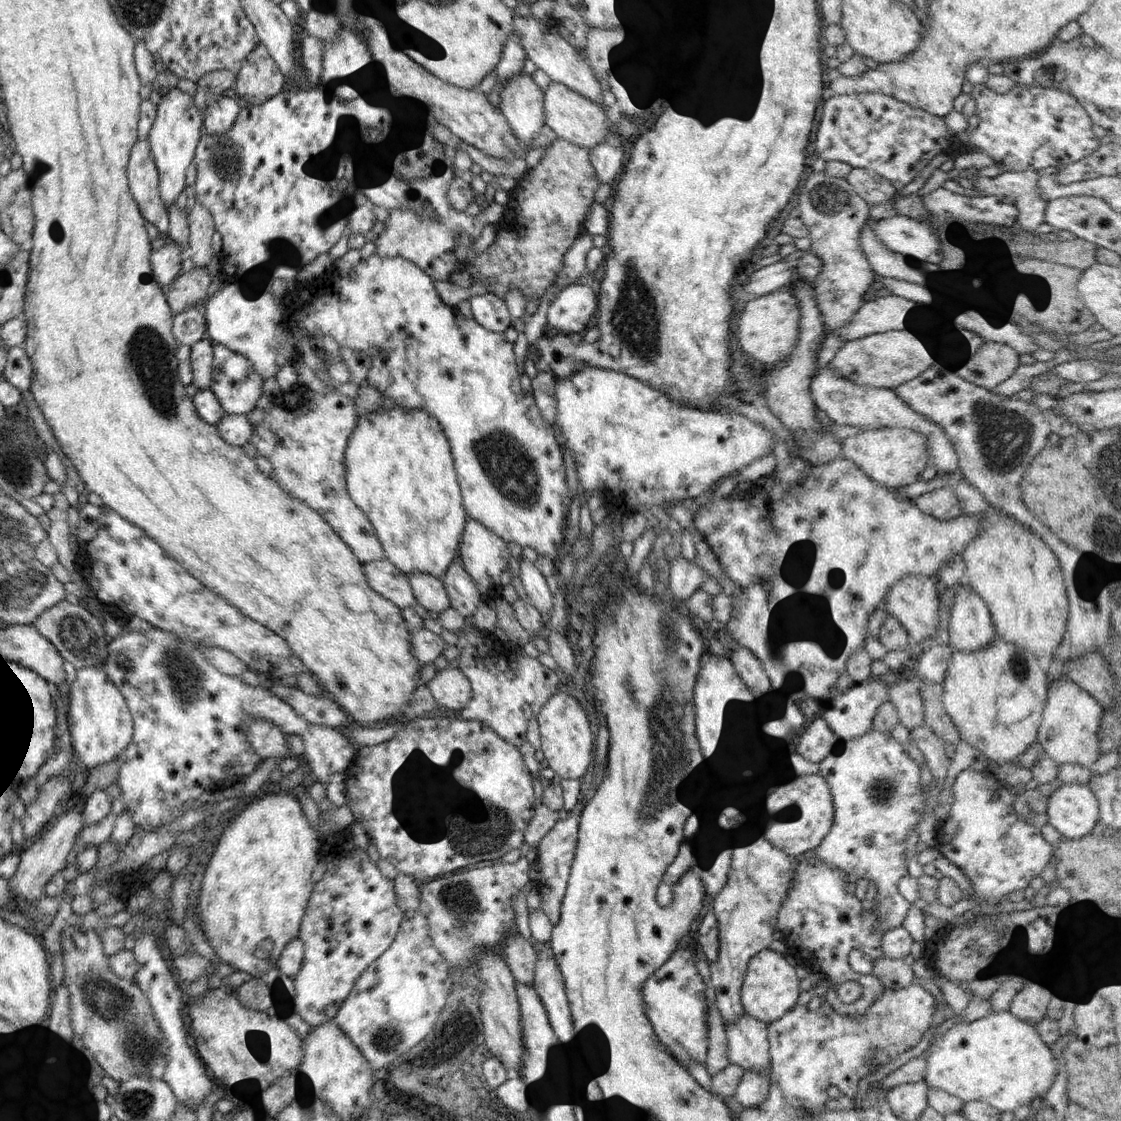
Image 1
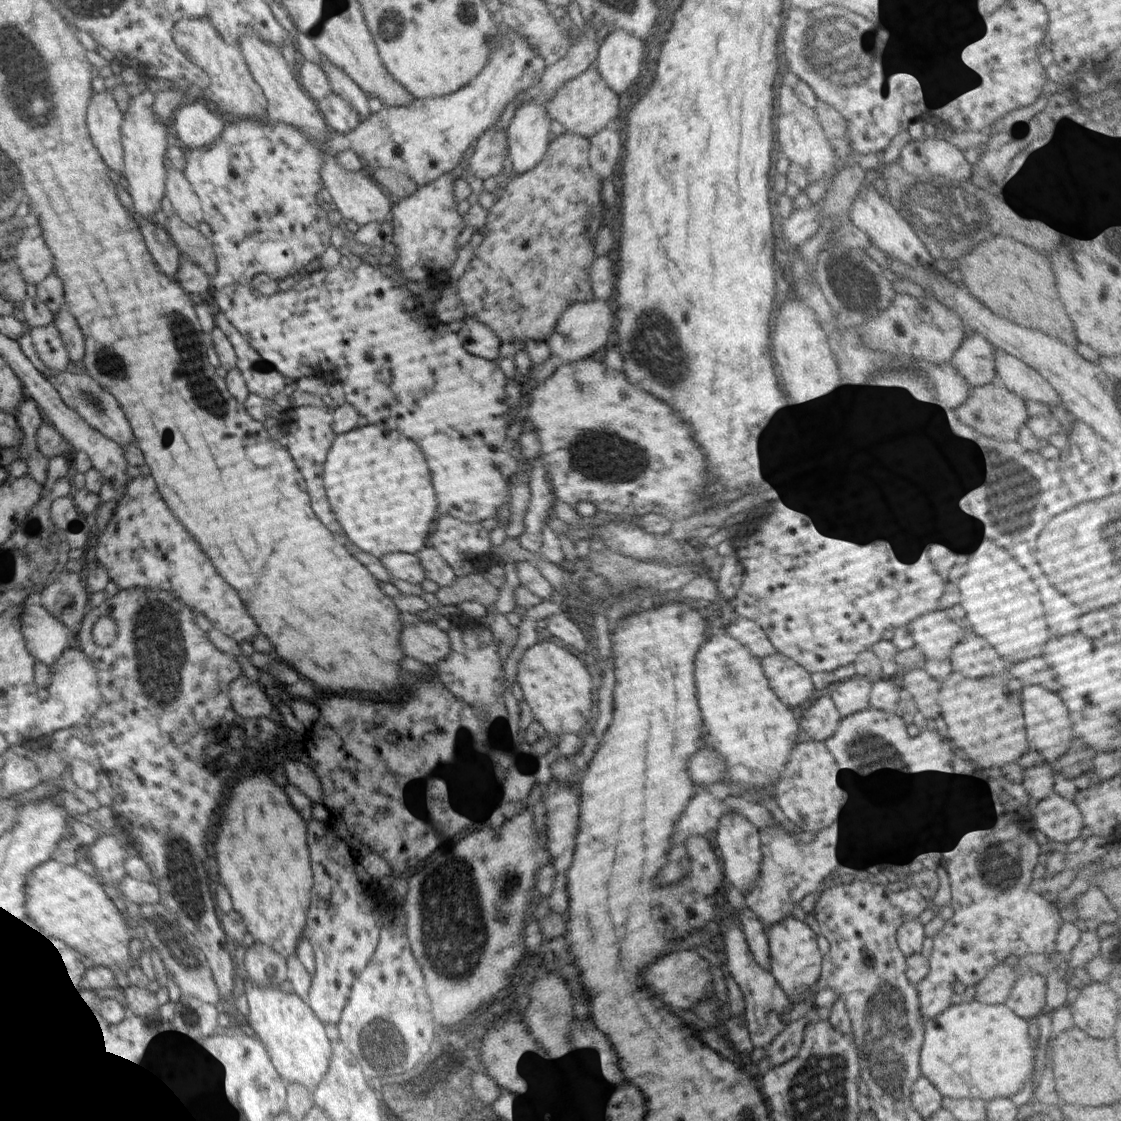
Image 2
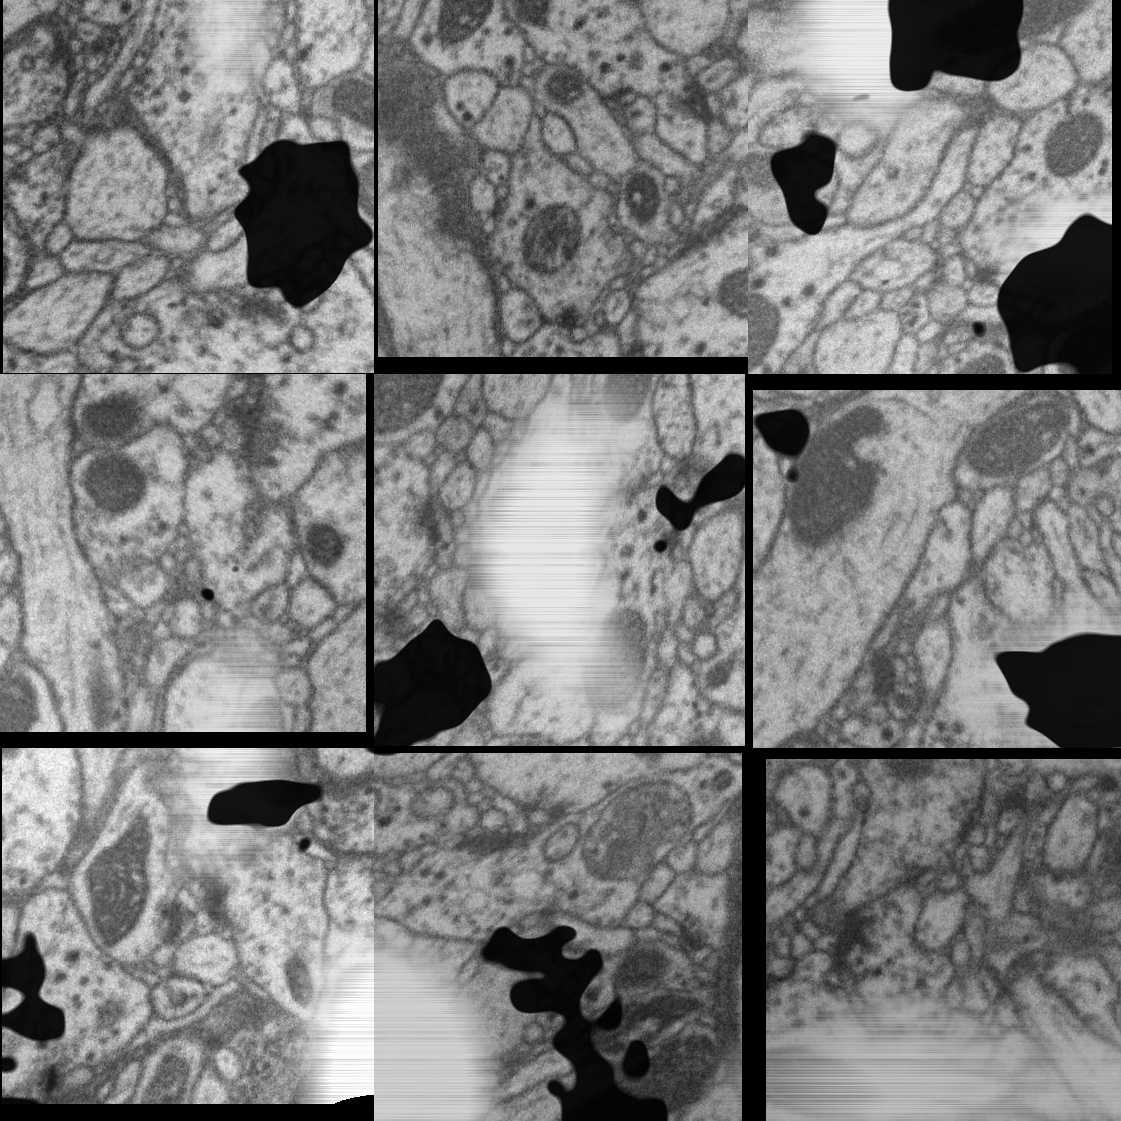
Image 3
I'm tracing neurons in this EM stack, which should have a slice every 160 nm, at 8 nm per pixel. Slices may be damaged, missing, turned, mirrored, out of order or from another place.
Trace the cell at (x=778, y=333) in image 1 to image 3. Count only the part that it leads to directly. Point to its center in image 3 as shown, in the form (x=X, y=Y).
(x=1093, y=40)

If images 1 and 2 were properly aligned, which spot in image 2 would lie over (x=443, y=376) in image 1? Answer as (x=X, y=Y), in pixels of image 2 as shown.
(x=428, y=394)

